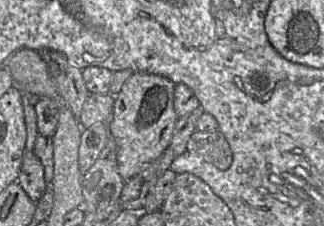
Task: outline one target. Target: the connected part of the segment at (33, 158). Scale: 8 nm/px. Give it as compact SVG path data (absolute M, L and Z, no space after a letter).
M24 151L17 182L35 203L46 189L44 167L33 151Z

